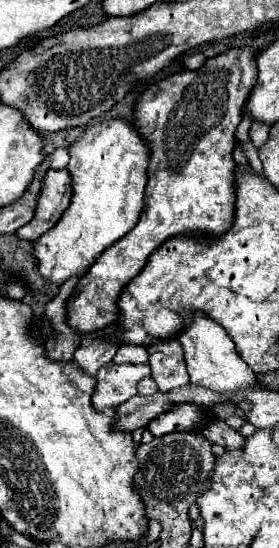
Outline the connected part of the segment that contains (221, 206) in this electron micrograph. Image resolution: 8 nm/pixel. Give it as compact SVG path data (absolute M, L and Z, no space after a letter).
M231 48L223 54L207 58L197 70L183 70L169 78L159 80L139 94L135 102L133 126L149 144L149 166L147 166L147 188L145 208L135 228L131 228L121 240L111 244L87 270L77 284L75 298L67 302L67 322L73 330L87 334L103 330L117 322L119 306L117 300L123 288L143 270L147 258L167 238L175 234L223 234L231 228L235 216L235 160L233 148L237 144L235 132L243 118L243 106L257 82L257 62L253 48Z

